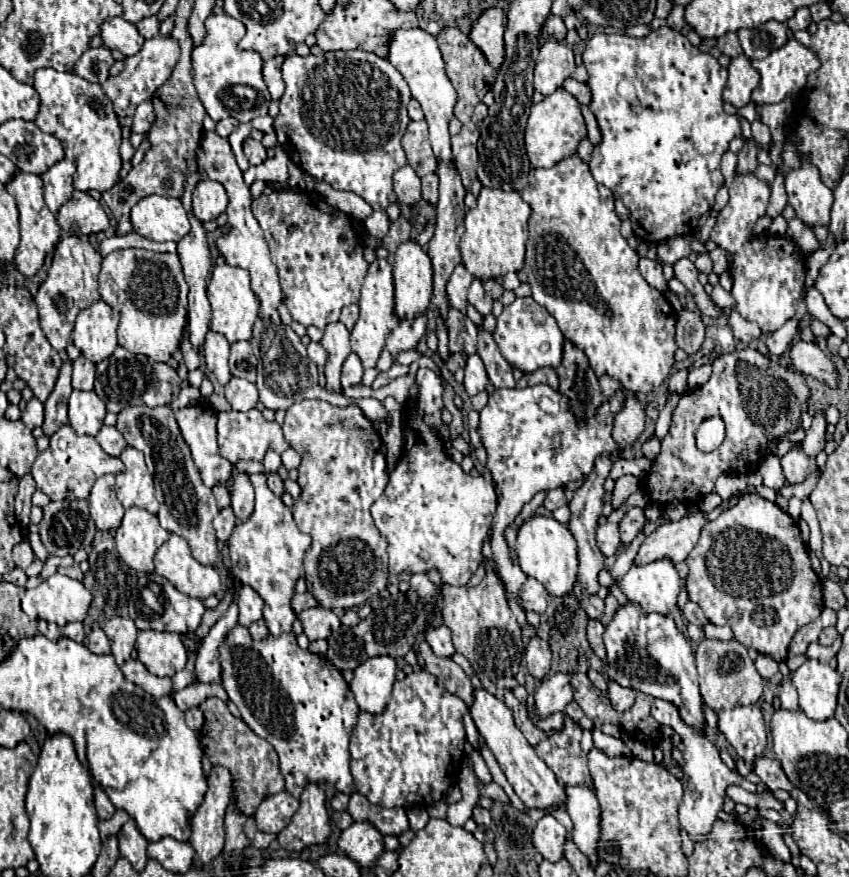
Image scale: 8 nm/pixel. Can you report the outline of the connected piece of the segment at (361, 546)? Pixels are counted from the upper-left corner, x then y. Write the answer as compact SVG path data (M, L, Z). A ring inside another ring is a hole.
M303 400L291 406L285 412L283 434L289 446L295 448L303 458L297 468L299 472L297 484L301 486L301 494L299 498L293 500L291 512L299 530L311 536L311 546L303 560L307 592L313 594L319 606L325 610L333 610L333 608L347 610L347 608L361 606L369 598L385 590L389 582L387 542L375 528L369 512L371 504L383 494L389 480L387 472L381 472L381 468L385 468L381 438L373 422L355 404L331 406L329 402L323 400Z

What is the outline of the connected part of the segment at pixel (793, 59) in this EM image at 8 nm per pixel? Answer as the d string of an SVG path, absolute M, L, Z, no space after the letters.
M791 38L785 46L781 46L779 50L773 50L767 58L753 60L751 66L761 74L761 84L753 94L753 102L775 104L775 102L781 102L785 98L797 96L805 88L807 76L819 68L819 58L809 48L805 48L799 40Z

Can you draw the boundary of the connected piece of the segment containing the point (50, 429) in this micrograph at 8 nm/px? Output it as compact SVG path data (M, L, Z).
M63 362L55 390L45 402L45 422L41 426L45 436L55 434L63 424L67 424L67 398L71 390L73 390L71 388L71 362Z

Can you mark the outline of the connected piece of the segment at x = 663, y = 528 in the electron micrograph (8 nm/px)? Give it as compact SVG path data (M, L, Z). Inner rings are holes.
M701 512L695 516L685 516L679 522L661 524L653 534L645 538L637 552L635 562L639 562L639 566L655 562L659 558L671 558L673 564L683 562L687 554L695 548L703 526L705 516Z

